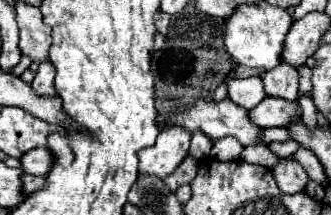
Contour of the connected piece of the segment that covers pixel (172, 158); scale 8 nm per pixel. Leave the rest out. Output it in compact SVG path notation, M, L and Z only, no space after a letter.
M167 128L161 130L157 142L139 154L139 172L141 174L155 174L165 178L175 172L175 168L185 160L189 154L191 134L185 128Z

